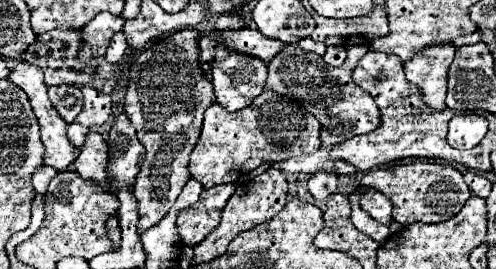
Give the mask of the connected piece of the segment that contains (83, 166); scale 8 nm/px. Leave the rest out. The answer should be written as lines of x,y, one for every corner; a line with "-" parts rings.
89,131
85,143
77,149
75,171
91,181
97,181
105,189
105,161
107,161
107,145
103,135

